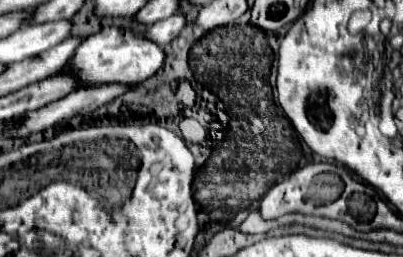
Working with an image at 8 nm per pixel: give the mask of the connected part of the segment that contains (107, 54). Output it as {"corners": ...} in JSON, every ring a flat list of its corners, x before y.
{"corners":[[103,28,99,34,93,34,79,44,73,58,69,60,69,72,77,78,79,88,101,86,111,82,133,86,153,76,161,68,163,60,165,54,157,44,143,40,141,36,135,36,133,32,123,28]]}

